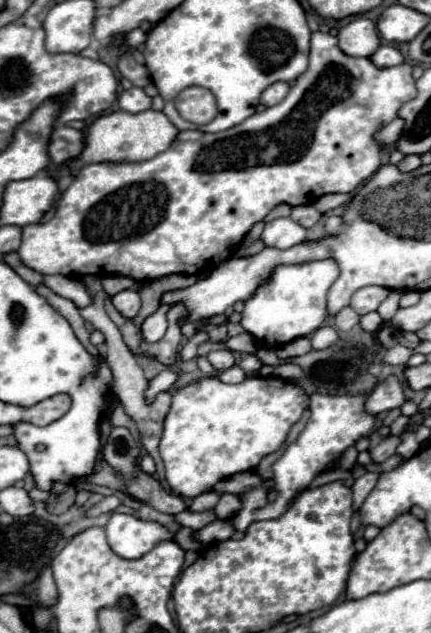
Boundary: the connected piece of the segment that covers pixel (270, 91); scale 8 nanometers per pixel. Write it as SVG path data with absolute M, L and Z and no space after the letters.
M284 81L272 83L272 85L270 85L270 87L268 87L268 89L262 93L260 103L262 103L262 105L266 105L266 107L272 107L272 105L280 103L280 101L286 97L288 89L290 89L290 85L288 85L288 83L284 83Z

